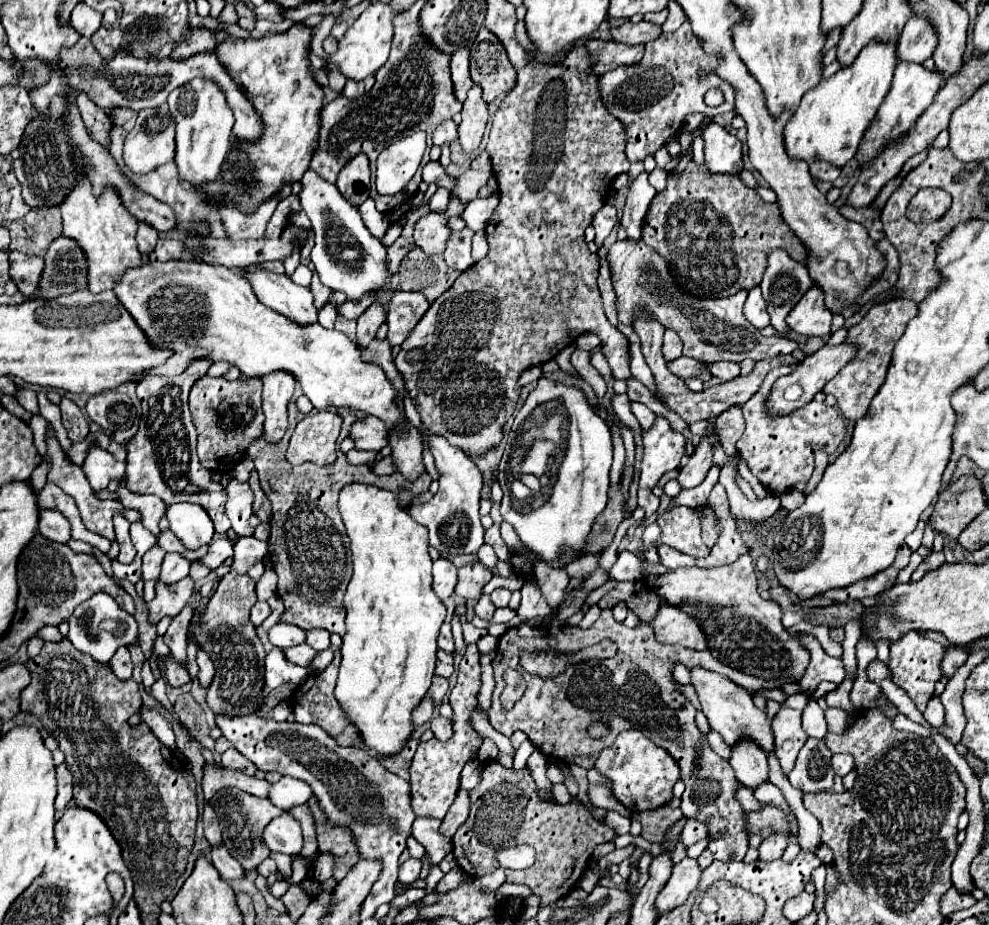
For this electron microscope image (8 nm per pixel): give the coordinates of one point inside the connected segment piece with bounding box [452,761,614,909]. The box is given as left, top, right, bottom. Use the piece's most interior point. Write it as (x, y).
(505, 810)

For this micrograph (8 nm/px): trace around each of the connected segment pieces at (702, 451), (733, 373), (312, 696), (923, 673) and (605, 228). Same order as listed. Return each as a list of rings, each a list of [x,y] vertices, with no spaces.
[[[714,419],[708,421],[708,433],[702,435],[698,447],[694,449],[690,461],[680,469],[680,475],[678,475],[678,483],[684,487],[684,489],[692,489],[696,485],[700,485],[704,479],[706,479],[706,473],[708,469],[712,467],[712,457],[714,457],[714,445],[720,443],[720,437],[718,437],[718,429],[716,429],[716,423]]]
[[[716,361],[716,363],[704,363],[704,367],[716,377],[718,381],[730,381],[740,375],[740,367],[730,361]]]
[[[336,651],[332,663],[324,671],[310,675],[300,687],[296,687],[296,691],[292,693],[292,709],[294,709],[294,715],[296,715],[298,723],[316,723],[316,725],[320,725],[322,729],[326,729],[338,741],[338,745],[362,745],[364,741],[358,733],[358,727],[348,719],[348,715],[340,707],[338,699],[334,697],[340,659],[342,659],[340,651]]]
[[[912,631],[904,633],[898,641],[894,641],[890,645],[888,669],[892,673],[892,681],[908,693],[922,712],[925,711],[928,701],[934,696],[936,681],[942,677],[942,671],[940,671],[942,655],[944,655],[942,645],[938,645],[934,641],[926,641],[926,639],[918,637],[918,633],[912,633]]]
[[[604,205],[596,215],[594,215],[594,221],[592,221],[592,227],[595,230],[596,247],[602,249],[604,239],[610,235],[610,231],[616,227],[618,219],[616,219],[616,207],[612,205]]]

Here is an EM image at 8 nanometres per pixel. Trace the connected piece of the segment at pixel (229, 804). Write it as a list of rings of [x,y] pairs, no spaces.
[[[224,787],[224,789],[216,791],[214,797],[208,803],[210,803],[210,807],[216,811],[216,815],[220,819],[224,847],[230,851],[230,855],[234,859],[238,859],[246,871],[258,867],[270,853],[266,843],[262,841],[262,831],[274,817],[282,815],[284,811],[278,809],[276,805],[272,805],[270,799],[254,797],[250,793],[240,791],[238,787]]]

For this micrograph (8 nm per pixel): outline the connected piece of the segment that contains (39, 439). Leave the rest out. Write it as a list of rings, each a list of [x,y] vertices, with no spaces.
[[[32,415],[32,419],[28,421],[32,433],[34,433],[34,445],[38,449],[40,455],[44,455],[44,459],[48,459],[46,455],[46,445],[44,445],[44,433],[46,433],[46,419],[42,415]]]

